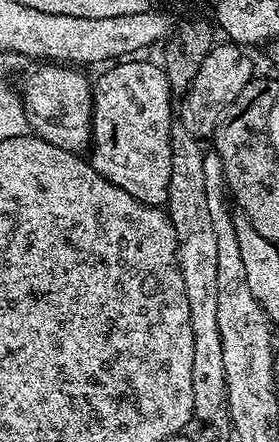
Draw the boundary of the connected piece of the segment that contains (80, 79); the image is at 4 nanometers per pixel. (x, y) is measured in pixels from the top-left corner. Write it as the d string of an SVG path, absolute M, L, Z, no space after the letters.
M42 62L31 70L20 87L22 105L26 107L26 120L33 135L47 140L60 150L79 154L91 147L90 123L94 117L94 93L85 71L62 62Z

